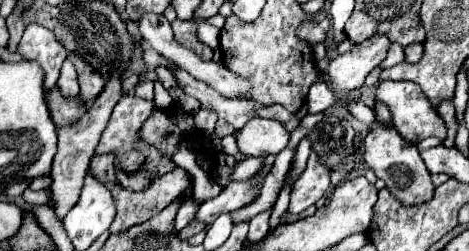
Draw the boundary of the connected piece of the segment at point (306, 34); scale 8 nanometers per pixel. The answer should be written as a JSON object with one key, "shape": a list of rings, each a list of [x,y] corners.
{"shape":[[[325,18],[325,20],[319,22],[319,24],[311,24],[311,22],[307,22],[305,26],[301,26],[299,36],[305,38],[309,44],[319,44],[319,42],[325,42],[329,30],[331,30],[331,20]]]}

